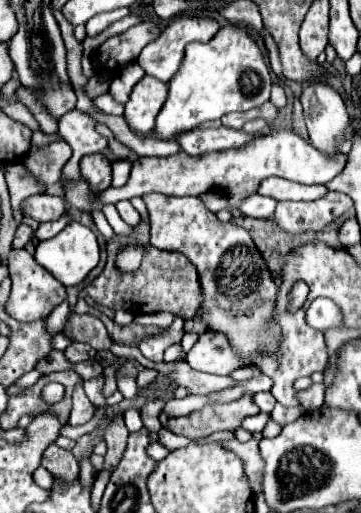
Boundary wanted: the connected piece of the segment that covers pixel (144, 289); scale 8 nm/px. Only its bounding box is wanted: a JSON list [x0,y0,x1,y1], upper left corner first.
[85,221,201,320]

